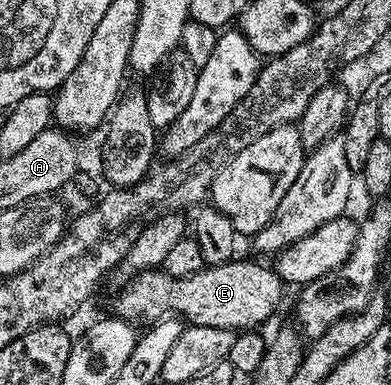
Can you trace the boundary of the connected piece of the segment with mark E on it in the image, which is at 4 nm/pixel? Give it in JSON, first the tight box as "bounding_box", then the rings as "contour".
{"bounding_box":[117,257,282,333],"contour":[[[235,257],[229,263],[215,267],[203,267],[200,273],[192,273],[183,279],[174,279],[161,269],[140,271],[134,280],[118,295],[117,318],[131,325],[149,325],[170,316],[181,317],[195,327],[230,329],[237,333],[258,329],[265,319],[274,315],[282,303],[282,278],[273,266],[253,263],[250,259]]]}

